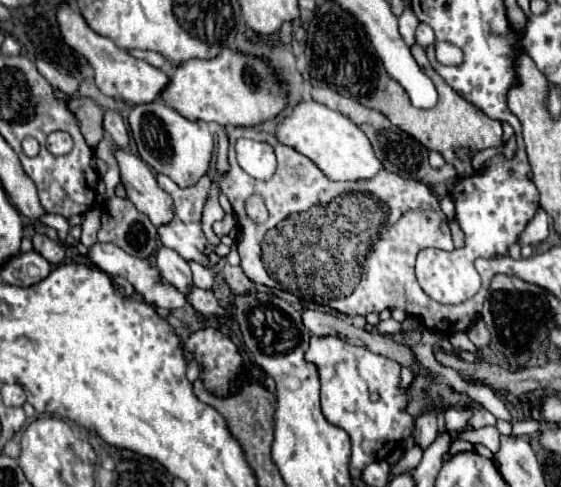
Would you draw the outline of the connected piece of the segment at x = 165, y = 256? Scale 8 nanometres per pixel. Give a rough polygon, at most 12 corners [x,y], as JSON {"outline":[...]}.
{"outline":[[160,245],[156,265],[184,293],[192,287],[190,267],[174,249]]}

